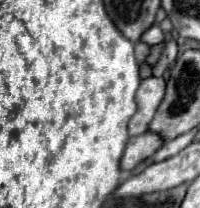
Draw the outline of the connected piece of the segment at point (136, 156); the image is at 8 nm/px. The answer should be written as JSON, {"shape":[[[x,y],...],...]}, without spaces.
{"shape":[[[145,132],[145,134],[129,138],[123,158],[121,158],[121,170],[131,172],[137,164],[141,164],[145,158],[153,156],[159,148],[161,148],[161,140],[153,132]]]}

